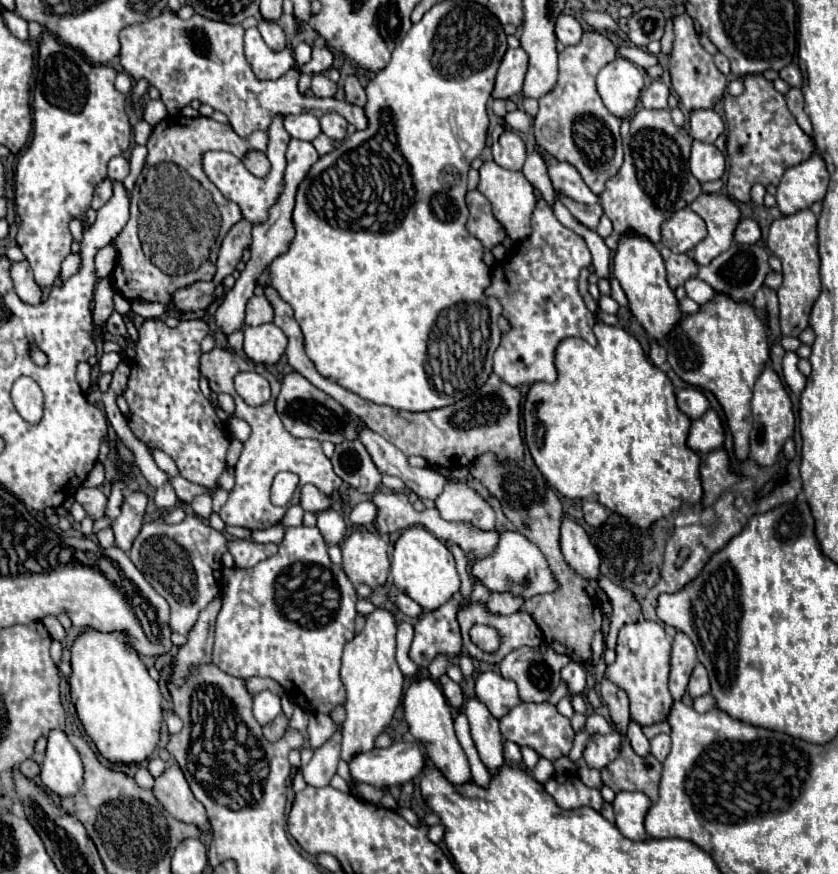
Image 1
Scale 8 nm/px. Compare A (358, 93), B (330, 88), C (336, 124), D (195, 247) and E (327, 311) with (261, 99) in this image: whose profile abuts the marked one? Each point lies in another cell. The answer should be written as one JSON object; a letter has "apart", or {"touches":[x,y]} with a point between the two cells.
{"A":{"touches":[351,103]},"B":{"touches":[322,97]},"C":{"touches":[338,113]},"D":{"touches":[241,136]},"E":{"touches":[366,120]}}

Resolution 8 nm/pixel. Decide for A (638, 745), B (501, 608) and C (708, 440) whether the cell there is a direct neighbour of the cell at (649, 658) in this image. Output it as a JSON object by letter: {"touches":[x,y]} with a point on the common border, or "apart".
{"A":{"touches":[637,723]},"B":"apart","C":"apart"}

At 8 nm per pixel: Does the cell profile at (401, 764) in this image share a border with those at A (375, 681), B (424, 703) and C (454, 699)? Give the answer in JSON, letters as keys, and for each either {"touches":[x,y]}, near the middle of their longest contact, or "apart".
{"A":{"touches":[359,753]},"B":{"touches":[423,746]},"C":"apart"}

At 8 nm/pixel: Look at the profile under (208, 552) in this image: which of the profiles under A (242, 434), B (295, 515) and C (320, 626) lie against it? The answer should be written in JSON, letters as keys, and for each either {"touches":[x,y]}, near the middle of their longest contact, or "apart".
{"A":"apart","B":"apart","C":{"touches":[222,582]}}

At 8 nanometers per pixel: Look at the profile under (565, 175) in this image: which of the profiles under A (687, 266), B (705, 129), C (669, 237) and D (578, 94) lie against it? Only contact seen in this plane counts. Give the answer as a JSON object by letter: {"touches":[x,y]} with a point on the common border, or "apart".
{"A":"apart","B":"apart","C":"apart","D":{"touches":[579,174]}}

